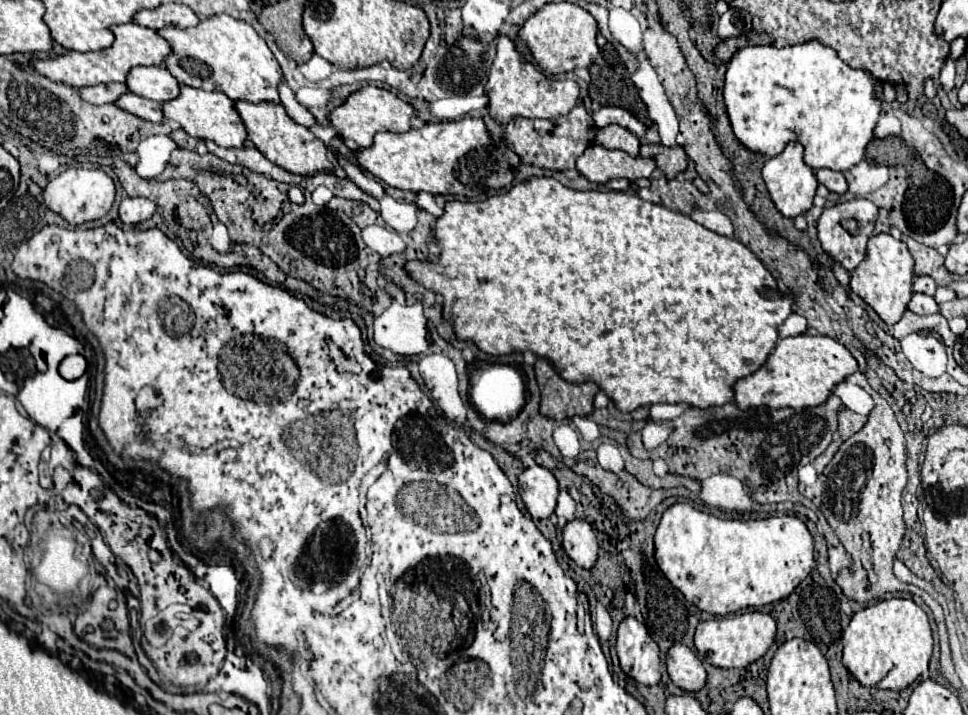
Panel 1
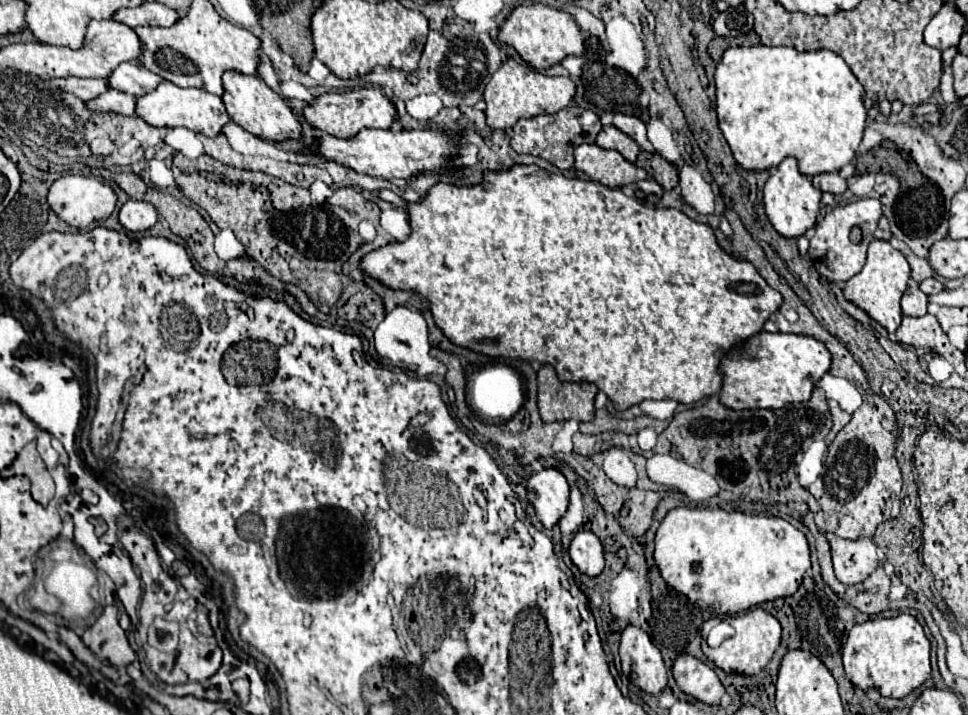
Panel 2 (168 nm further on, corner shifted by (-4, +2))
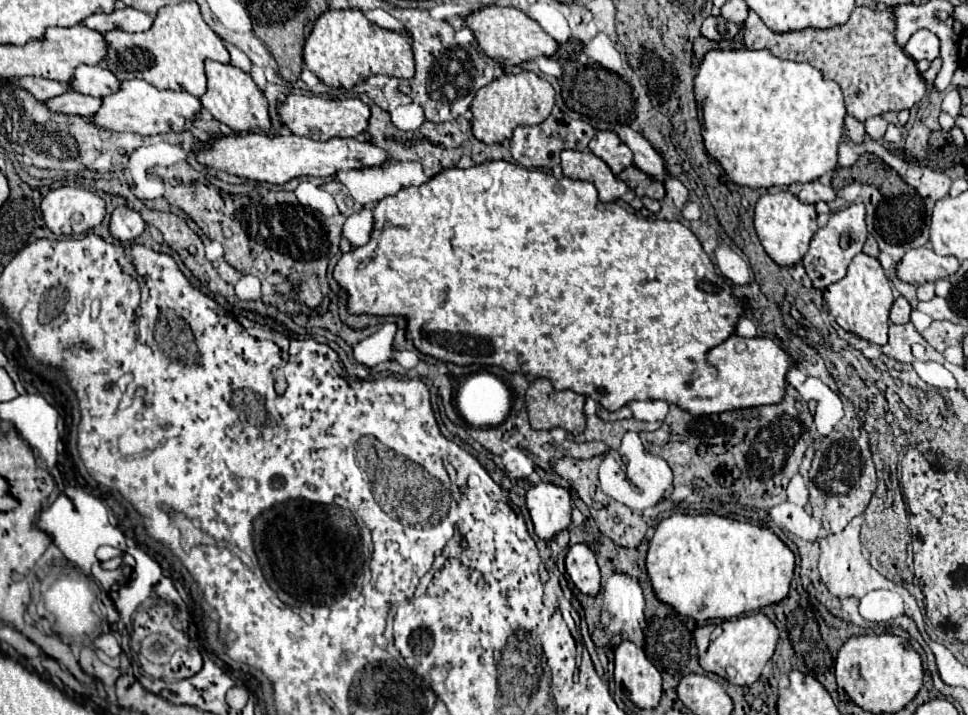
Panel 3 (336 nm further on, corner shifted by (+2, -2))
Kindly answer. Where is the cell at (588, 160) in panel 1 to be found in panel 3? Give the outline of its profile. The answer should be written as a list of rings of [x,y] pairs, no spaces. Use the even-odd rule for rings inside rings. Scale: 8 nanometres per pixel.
[[[563,151],[561,167],[569,179],[593,181],[601,201],[617,201],[629,191],[629,185],[617,179],[609,165],[591,151]]]

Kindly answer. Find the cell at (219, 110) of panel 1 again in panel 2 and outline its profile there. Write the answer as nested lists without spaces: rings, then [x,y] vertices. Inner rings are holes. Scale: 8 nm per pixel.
[[[161,81],[157,89],[153,89],[149,95],[137,97],[135,115],[141,117],[151,127],[185,127],[191,129],[193,133],[201,133],[207,137],[219,135],[221,127],[231,121],[223,107],[223,101],[217,95],[195,87],[181,89],[169,81]]]

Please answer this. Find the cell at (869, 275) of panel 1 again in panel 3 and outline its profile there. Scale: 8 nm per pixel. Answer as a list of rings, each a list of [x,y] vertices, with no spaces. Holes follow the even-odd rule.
[[[859,253],[851,261],[847,275],[841,281],[837,281],[831,287],[827,287],[823,293],[825,293],[827,311],[835,317],[835,321],[845,331],[851,331],[851,333],[859,335],[861,339],[867,339],[867,341],[877,343],[877,345],[885,345],[887,343],[889,311],[891,311],[891,305],[893,305],[895,297],[893,297],[891,281],[889,281],[889,277],[887,277],[887,273],[881,267],[877,257]]]

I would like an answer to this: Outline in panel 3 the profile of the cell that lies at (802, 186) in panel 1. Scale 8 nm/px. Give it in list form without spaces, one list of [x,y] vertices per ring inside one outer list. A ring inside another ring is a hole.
[[[781,189],[777,193],[759,197],[755,205],[755,229],[765,251],[777,265],[791,267],[803,259],[803,255],[809,249],[809,241],[813,233],[817,231],[815,217],[817,217],[815,205],[801,203],[789,189]]]

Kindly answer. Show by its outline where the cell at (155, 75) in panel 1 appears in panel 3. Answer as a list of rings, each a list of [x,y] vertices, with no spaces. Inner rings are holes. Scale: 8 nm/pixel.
[[[103,65],[79,67],[79,71],[75,71],[75,83],[71,83],[75,91],[91,97],[107,97],[119,91],[119,85],[121,81],[115,77],[115,73]]]

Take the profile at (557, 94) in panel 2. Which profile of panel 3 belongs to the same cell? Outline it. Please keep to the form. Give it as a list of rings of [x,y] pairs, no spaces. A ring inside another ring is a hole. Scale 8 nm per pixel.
[[[521,71],[517,75],[501,75],[493,83],[481,87],[473,99],[473,135],[483,143],[503,143],[507,141],[515,127],[519,125],[539,125],[543,119],[551,115],[555,107],[555,89],[553,85],[535,75],[533,71]]]

